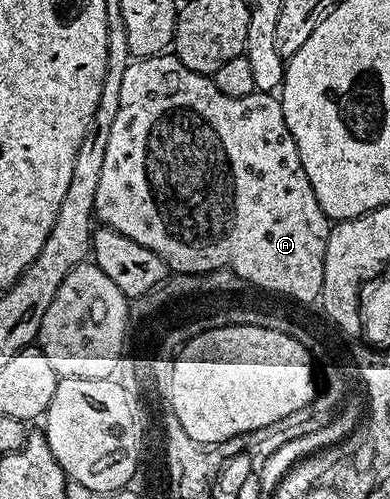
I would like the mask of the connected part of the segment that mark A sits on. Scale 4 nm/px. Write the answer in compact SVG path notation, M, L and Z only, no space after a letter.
M164 52L162 54L154 54L148 58L135 58L128 62L125 68L125 76L121 76L121 101L117 104L117 116L113 116L113 128L109 132L109 144L105 144L105 160L101 167L101 180L97 183L97 196L95 197L95 211L93 214L98 221L99 218L103 221L100 223L106 229L116 230L127 236L129 240L133 240L137 244L157 252L163 257L164 263L169 264L172 271L180 274L207 274L215 270L232 270L248 287L260 286L261 289L268 290L271 294L284 294L285 297L292 298L295 302L311 302L314 298L316 301L322 295L323 281L325 280L325 248L331 235L333 222L332 219L327 217L326 212L321 208L321 204L317 204L317 196L313 192L313 184L309 184L309 176L305 176L305 168L301 164L301 156L297 152L297 144L289 132L289 124L285 124L285 112L283 111L282 101L271 92L256 92L249 96L241 96L240 98L225 96L225 92L221 92L217 88L214 77L198 74L189 68L185 68L185 64L181 64L181 60L175 57L174 53Z

